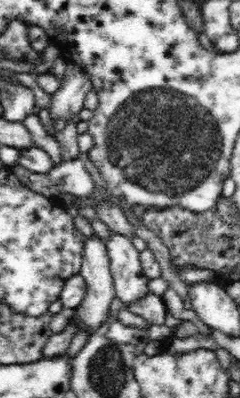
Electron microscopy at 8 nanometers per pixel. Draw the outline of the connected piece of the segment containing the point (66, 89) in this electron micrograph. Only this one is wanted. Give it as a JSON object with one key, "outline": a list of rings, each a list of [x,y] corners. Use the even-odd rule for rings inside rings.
{"outline":[[[68,62],[60,87],[52,94],[49,113],[56,119],[72,120],[83,108],[84,98],[92,91],[92,80],[80,66]]]}

